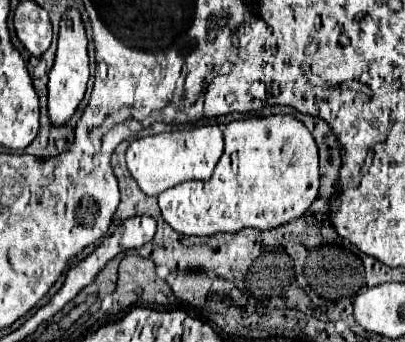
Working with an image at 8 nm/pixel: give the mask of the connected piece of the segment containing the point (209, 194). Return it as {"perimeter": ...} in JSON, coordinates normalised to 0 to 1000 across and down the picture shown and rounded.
{"perimeter":[[[719,336],[620,342],[600,354],[570,354],[551,377],[556,442],[526,500],[521,529],[467,529],[422,547],[393,570],[393,605],[402,640],[452,687],[531,687],[585,681],[595,670],[679,670],[738,640],[788,570],[788,465],[783,424],[763,377]]]}

